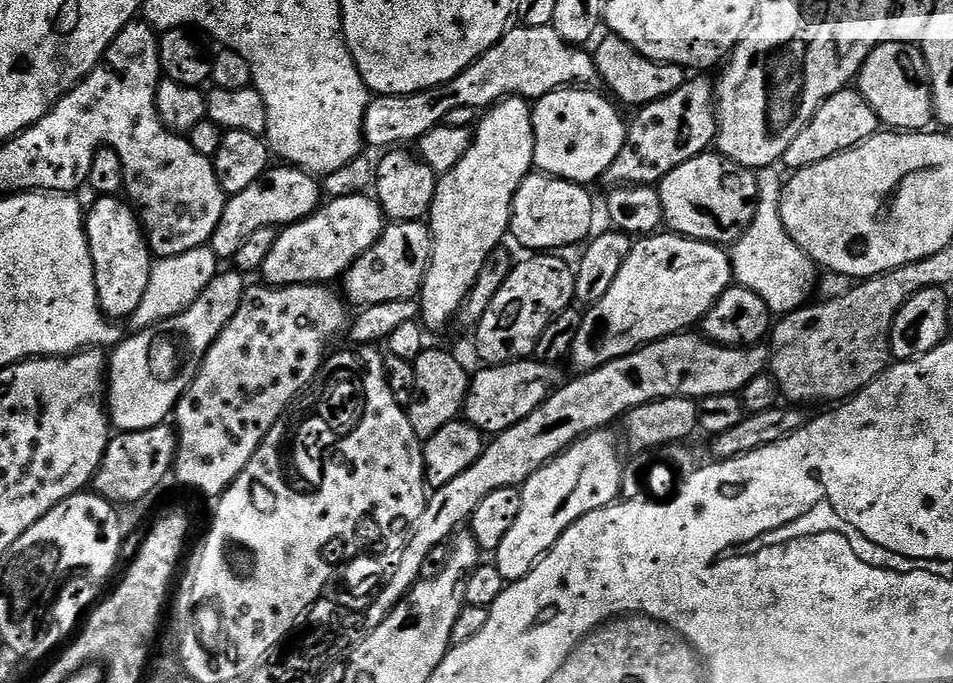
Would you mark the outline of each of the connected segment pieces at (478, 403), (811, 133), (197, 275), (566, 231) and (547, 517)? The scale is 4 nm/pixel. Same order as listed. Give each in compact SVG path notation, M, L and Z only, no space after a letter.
M535 358L511 360L509 364L489 364L481 369L481 372L471 373L462 416L489 437L499 436L510 430L510 426L522 422L526 414L534 414L534 410L546 402L546 398L562 380L559 367L541 364Z
M849 86L838 94L826 98L826 102L818 106L814 118L810 118L810 122L806 122L806 127L798 133L798 138L790 142L782 161L783 167L785 169L788 167L788 170L799 170L811 164L817 164L834 154L845 152L866 142L871 136L881 131L881 128L881 122L874 114L870 102L862 98L859 90Z
M208 246L186 250L186 254L159 257L150 270L150 283L146 285L146 294L142 294L138 310L134 310L134 314L130 317L133 329L149 328L158 322L182 314L201 294L213 287L217 279L216 267L218 267L217 258Z
M529 174L518 186L512 199L511 239L516 239L532 254L548 254L553 250L564 250L571 244L583 245L589 239L592 228L592 196L583 184L575 184L572 180L559 180L556 176Z
M601 430L591 432L581 440L575 440L561 456L555 456L546 466L542 466L520 488L522 494L522 510L518 510L518 519L514 526L502 538L502 546L494 553L494 562L498 566L498 571L502 573L505 582L522 579L526 574L530 574L532 567L538 563L547 552L552 551L552 547L557 544L558 538L565 535L578 518L590 514L594 510L604 508L608 504L617 503L622 492L624 482L625 465L620 464L620 452L616 449L616 436L612 430Z

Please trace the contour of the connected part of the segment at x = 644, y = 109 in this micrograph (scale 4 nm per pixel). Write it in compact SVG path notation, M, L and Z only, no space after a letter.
M696 74L693 78L685 79L682 86L678 86L678 90L674 90L674 94L670 94L664 99L658 99L654 103L643 105L637 112L636 118L629 123L628 134L626 142L623 143L622 150L618 150L618 158L614 158L614 162L610 162L610 166L604 172L602 180L603 183L608 183L608 186L615 186L618 184L651 184L653 186L659 185L662 178L666 178L666 174L670 174L670 170L676 169L682 162L689 161L690 158L700 156L701 153L709 151L716 143L716 90L713 81L708 81L704 74Z

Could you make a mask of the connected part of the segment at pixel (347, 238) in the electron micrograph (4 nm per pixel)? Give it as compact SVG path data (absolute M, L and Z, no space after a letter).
M371 195L347 196L337 200L329 199L321 203L315 212L311 212L305 220L299 220L297 224L289 224L279 229L274 246L262 262L259 275L264 276L263 283L273 288L285 288L286 286L298 286L299 284L327 285L328 280L339 281L348 271L354 261L364 254L378 240L384 232L386 217L380 209L380 203Z

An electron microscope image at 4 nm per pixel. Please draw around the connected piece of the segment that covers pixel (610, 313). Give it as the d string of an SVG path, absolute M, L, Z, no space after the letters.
M653 234L637 239L626 262L622 262L622 270L618 270L618 278L614 278L610 290L606 290L606 298L583 313L582 326L578 326L578 338L574 338L570 357L570 364L576 367L577 373L589 372L614 358L637 352L643 344L652 344L664 336L695 329L714 302L722 298L727 288L733 287L732 257L721 245L691 240L689 236L664 235Z

